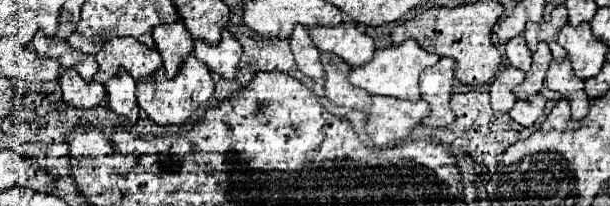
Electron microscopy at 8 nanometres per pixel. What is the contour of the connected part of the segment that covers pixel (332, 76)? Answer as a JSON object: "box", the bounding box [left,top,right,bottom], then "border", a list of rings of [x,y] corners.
{"box":[321,52,371,112],"border":[[[321,52],[321,64],[325,68],[325,96],[329,102],[353,110],[367,112],[371,108],[371,94],[349,82],[349,66],[333,54]]]}

